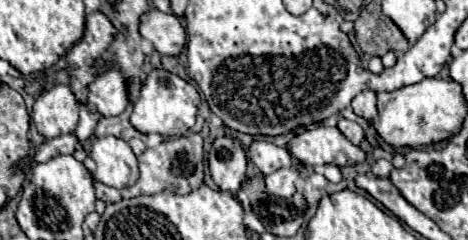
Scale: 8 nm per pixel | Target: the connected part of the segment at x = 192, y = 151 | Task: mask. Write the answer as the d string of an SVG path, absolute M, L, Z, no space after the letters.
M191 133L189 137L177 137L177 139L167 139L163 143L159 143L157 147L145 149L145 153L141 153L139 157L139 169L141 169L141 177L139 181L131 187L131 189L123 189L123 191L115 191L111 187L103 187L103 183L95 183L95 191L97 191L97 199L103 199L105 203L113 203L113 201L121 201L127 197L137 197L137 195L147 195L147 193L159 193L163 189L171 189L175 193L189 193L197 187L203 185L203 175L205 175L205 163L203 163L203 139L199 133Z

